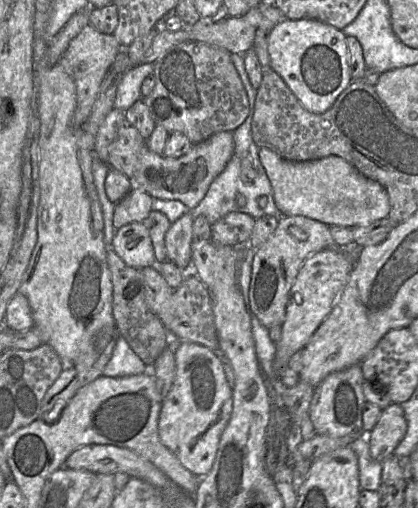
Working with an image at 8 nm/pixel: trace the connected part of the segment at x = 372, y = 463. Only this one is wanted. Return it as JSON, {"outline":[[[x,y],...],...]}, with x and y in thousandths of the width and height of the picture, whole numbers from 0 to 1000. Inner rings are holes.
{"outline":[[[878,860],[871,866],[842,868],[835,880],[852,892],[856,902],[864,963],[907,967],[911,959],[914,909],[890,902]]]}

